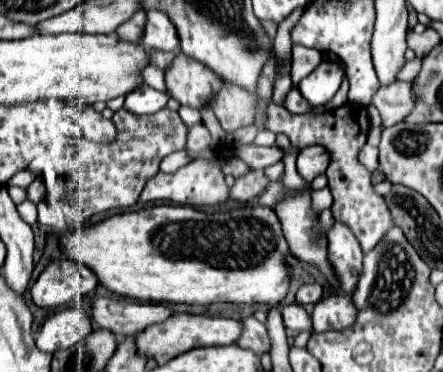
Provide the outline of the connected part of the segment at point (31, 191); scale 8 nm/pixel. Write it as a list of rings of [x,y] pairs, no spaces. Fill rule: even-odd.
[[[38,176],[35,180],[27,187],[27,199],[38,203],[40,200],[45,198],[46,187],[42,176]],[[39,179],[43,182],[43,185],[39,185]]]

